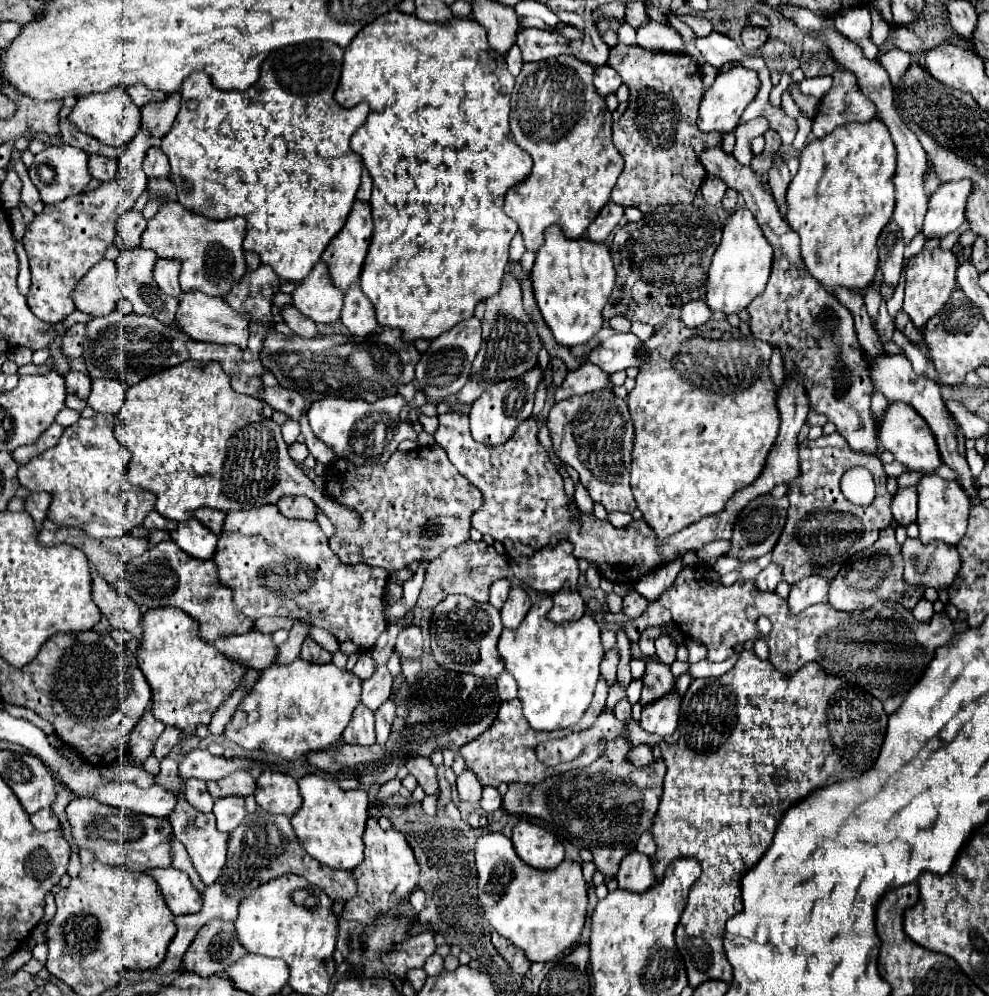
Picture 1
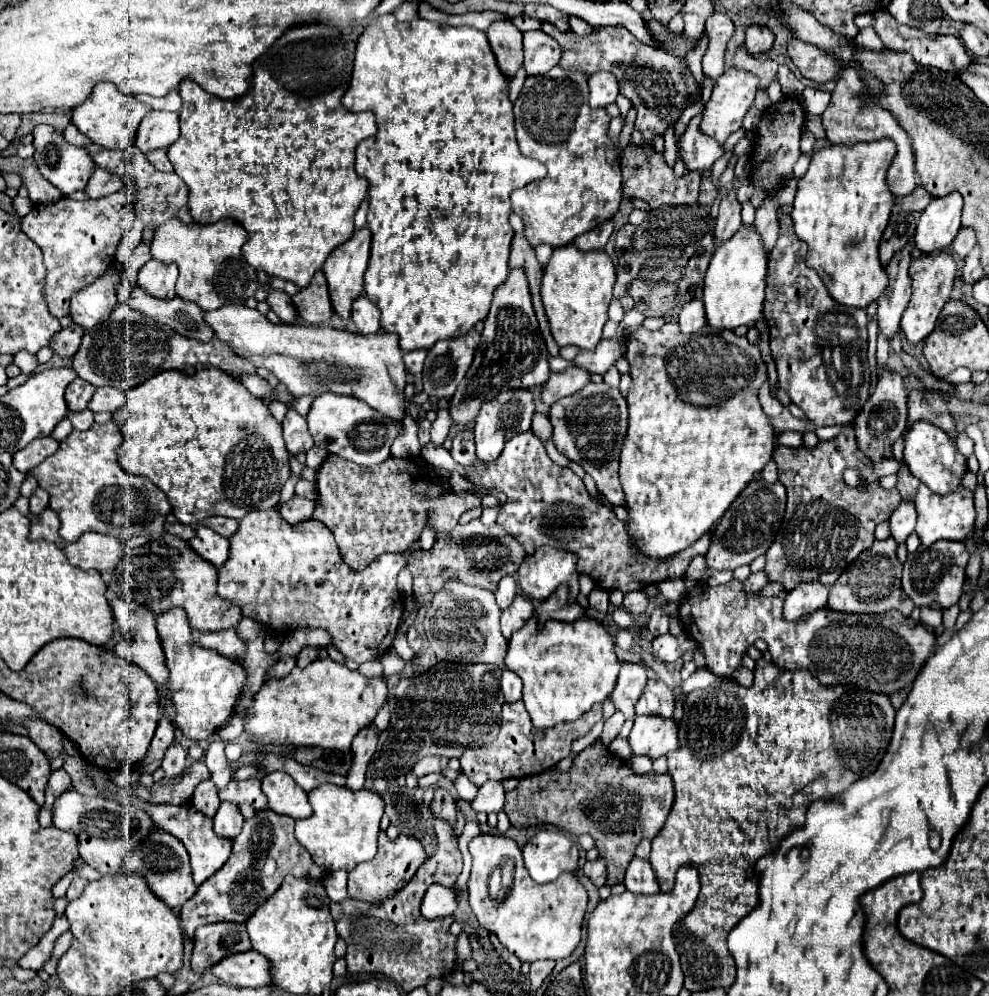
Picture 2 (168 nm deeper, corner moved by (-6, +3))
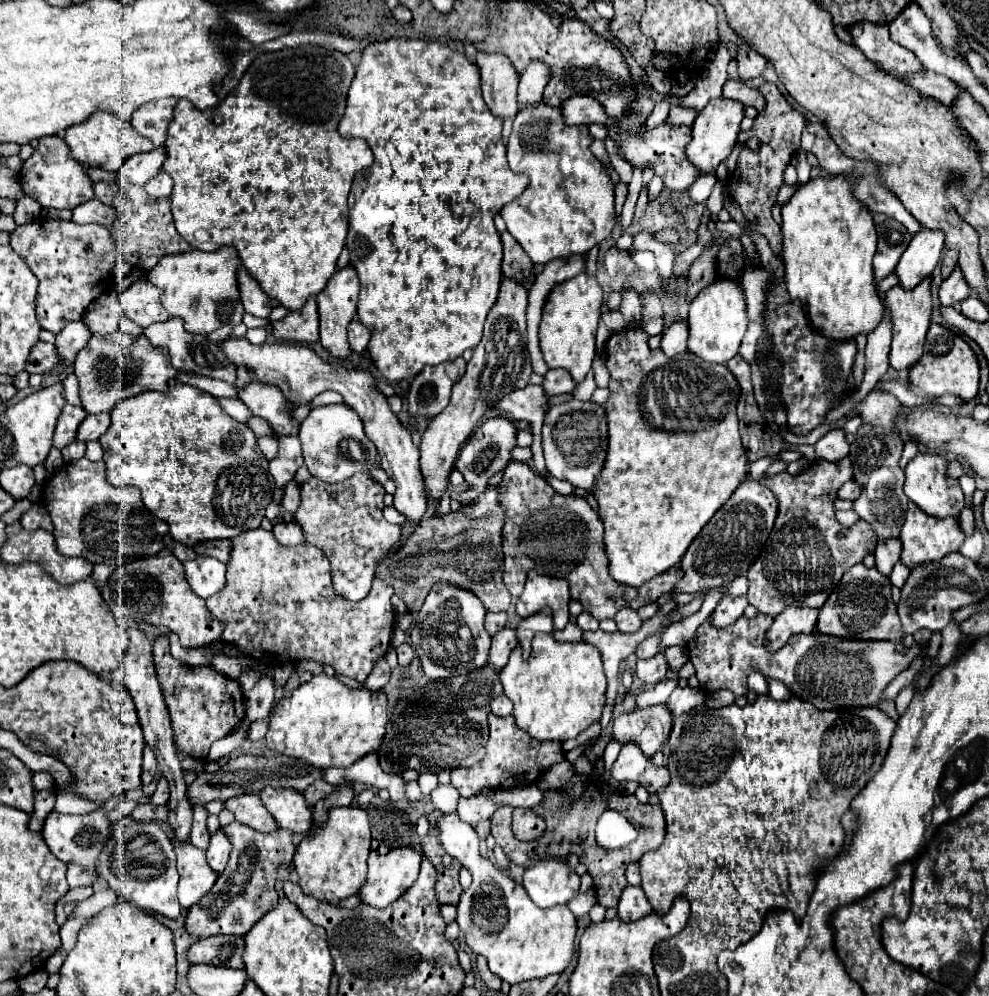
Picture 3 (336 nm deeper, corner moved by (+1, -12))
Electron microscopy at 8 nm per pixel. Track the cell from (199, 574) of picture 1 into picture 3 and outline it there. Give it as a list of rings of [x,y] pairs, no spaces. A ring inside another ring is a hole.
[[[168,548],[114,570],[114,574],[102,586],[102,598],[112,608],[116,620],[166,626],[180,636],[180,644],[184,648],[208,646],[210,642],[220,640],[224,630],[224,624],[210,616],[206,602],[190,590],[184,578],[182,562],[178,562]]]

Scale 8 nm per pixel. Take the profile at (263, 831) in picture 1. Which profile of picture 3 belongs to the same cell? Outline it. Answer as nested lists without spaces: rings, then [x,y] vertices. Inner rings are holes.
[[[234,820],[232,824],[224,826],[222,832],[232,844],[228,866],[216,880],[214,888],[198,904],[194,904],[194,908],[190,908],[186,918],[188,932],[198,938],[214,934],[244,936],[266,912],[278,904],[278,894],[274,888],[278,876],[276,868],[282,862],[290,862],[296,850],[294,834],[282,828],[272,834],[262,834]]]

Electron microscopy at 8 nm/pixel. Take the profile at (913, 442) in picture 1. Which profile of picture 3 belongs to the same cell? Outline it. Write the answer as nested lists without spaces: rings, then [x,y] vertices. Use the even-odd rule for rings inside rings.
[[[920,454],[916,456],[908,466],[906,466],[906,482],[904,482],[904,492],[906,496],[926,514],[934,516],[934,518],[956,518],[964,508],[966,508],[966,500],[962,494],[962,488],[958,484],[958,480],[952,480],[946,476],[946,458],[944,456],[928,456],[928,454]]]

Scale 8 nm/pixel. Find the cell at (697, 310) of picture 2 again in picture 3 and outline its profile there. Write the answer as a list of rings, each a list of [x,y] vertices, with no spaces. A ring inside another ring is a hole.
[[[672,322],[664,332],[662,332],[662,342],[660,348],[668,358],[674,358],[678,354],[686,352],[686,322]]]

